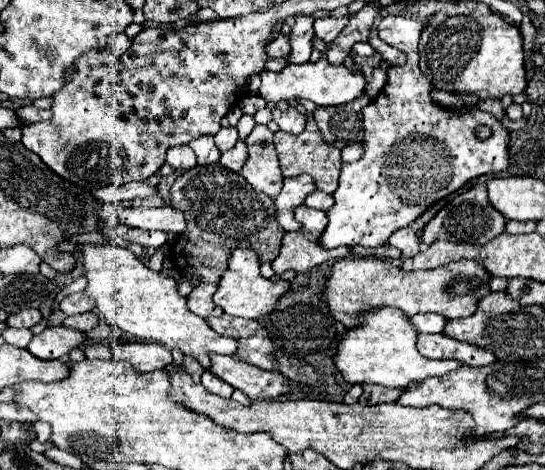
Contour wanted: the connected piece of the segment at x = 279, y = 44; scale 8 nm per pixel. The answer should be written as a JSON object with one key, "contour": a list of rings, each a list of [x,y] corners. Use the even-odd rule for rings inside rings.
{"contour":[[[280,32],[278,39],[274,39],[270,45],[266,45],[270,57],[286,57],[291,51],[289,37]]]}

